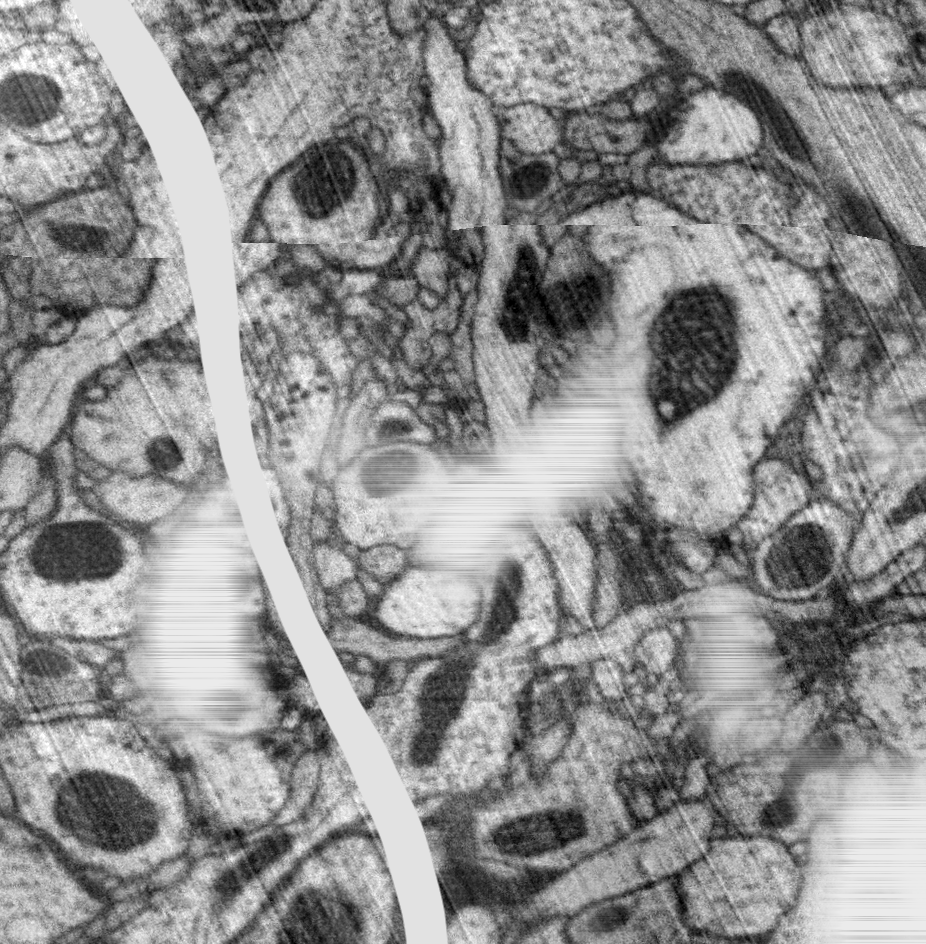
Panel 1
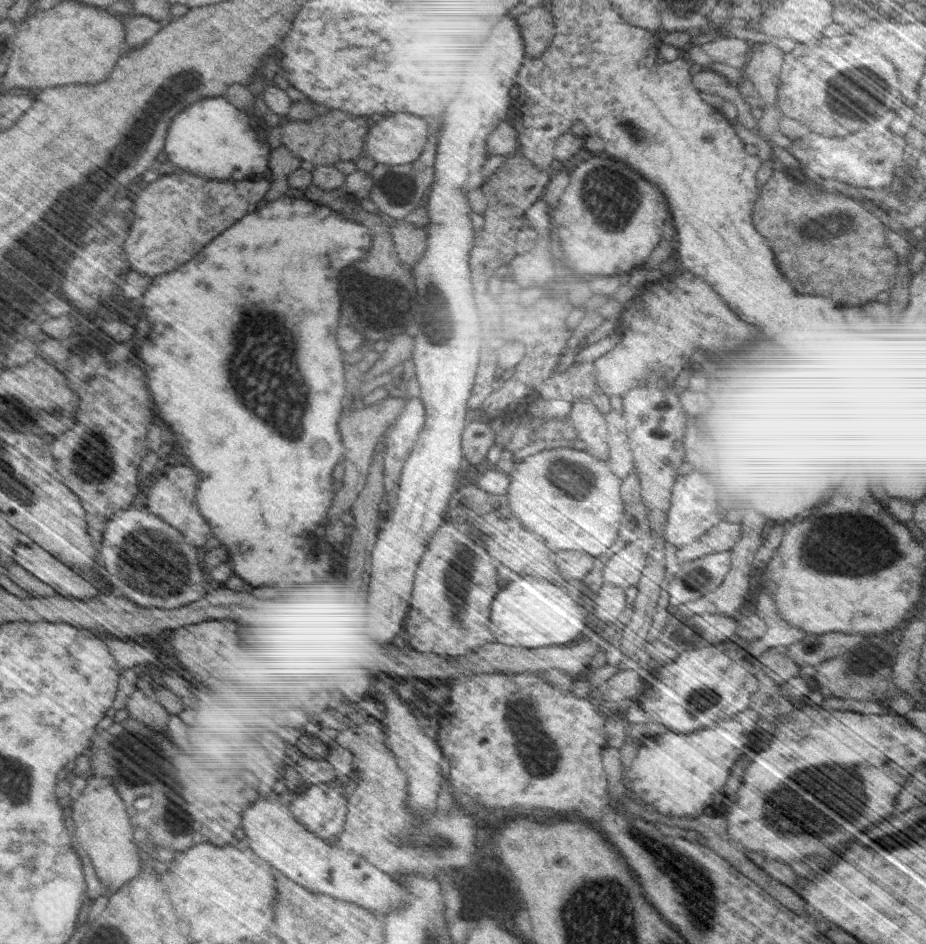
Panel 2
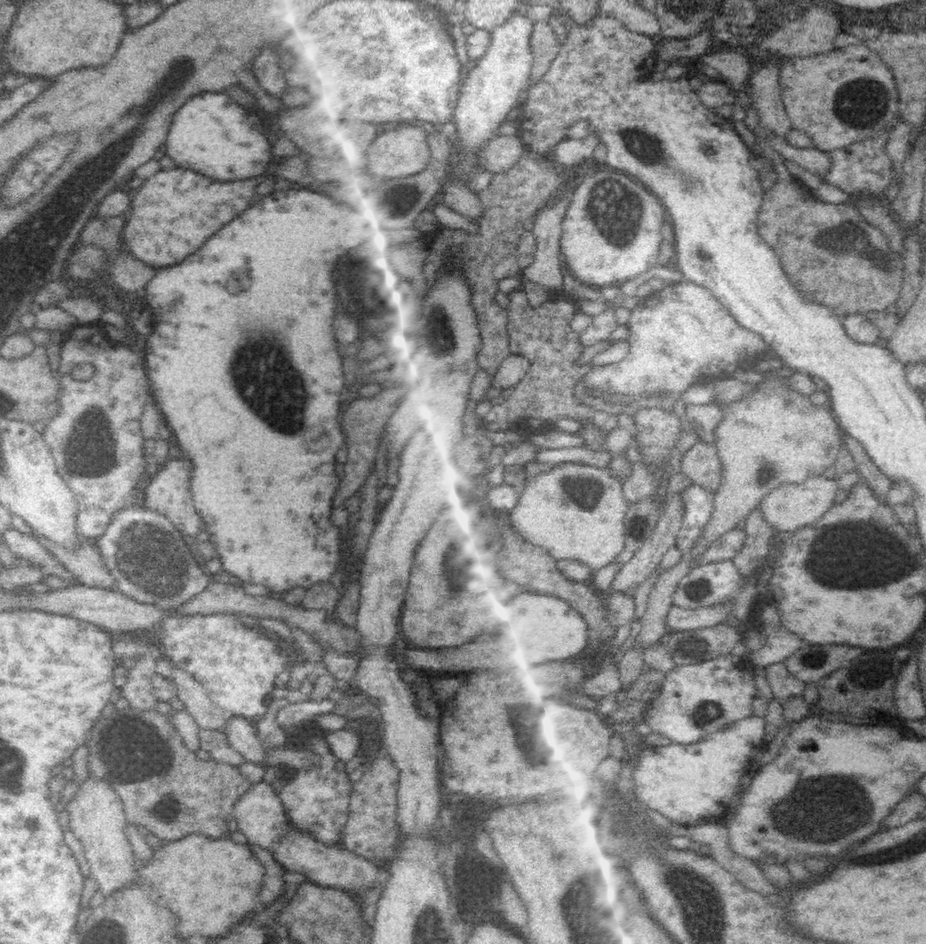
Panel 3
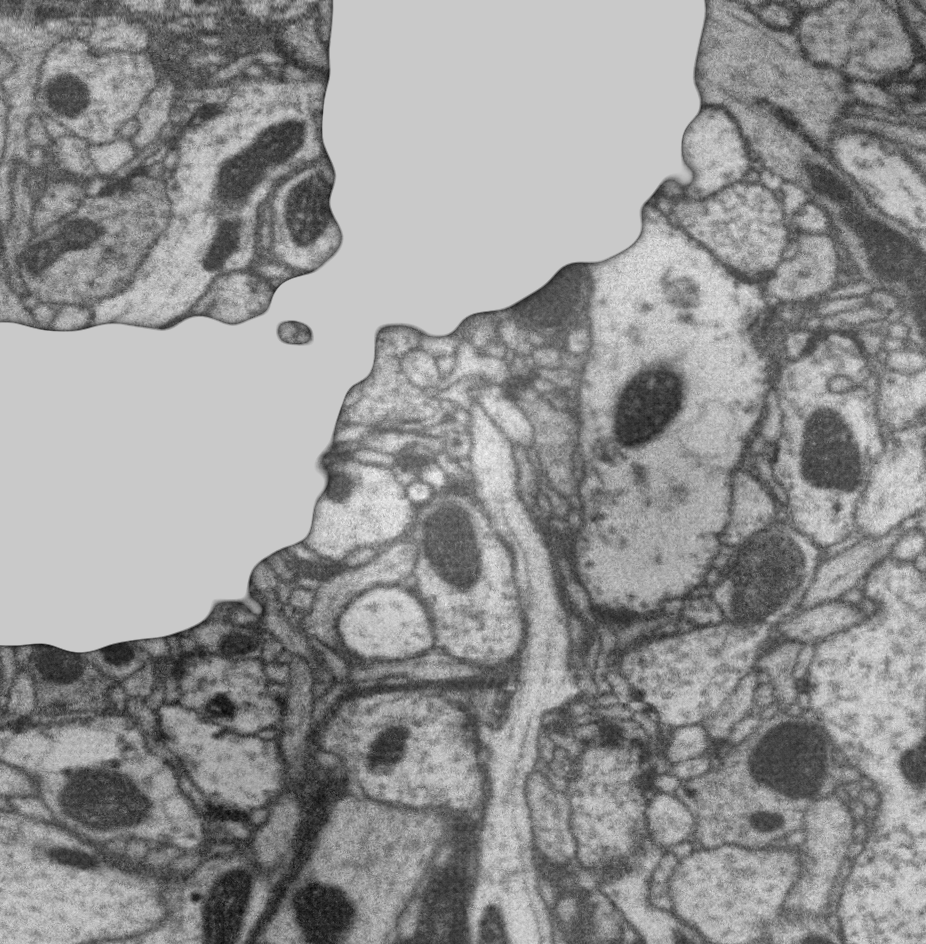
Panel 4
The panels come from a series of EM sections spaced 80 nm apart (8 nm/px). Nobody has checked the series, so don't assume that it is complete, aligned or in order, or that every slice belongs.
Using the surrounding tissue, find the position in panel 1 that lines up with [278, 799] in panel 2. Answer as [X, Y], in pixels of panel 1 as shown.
[686, 793]

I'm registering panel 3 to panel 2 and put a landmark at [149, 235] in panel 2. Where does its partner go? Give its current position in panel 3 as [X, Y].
[146, 226]

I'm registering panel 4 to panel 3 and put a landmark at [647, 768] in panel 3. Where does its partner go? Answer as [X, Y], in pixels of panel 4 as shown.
[281, 759]

